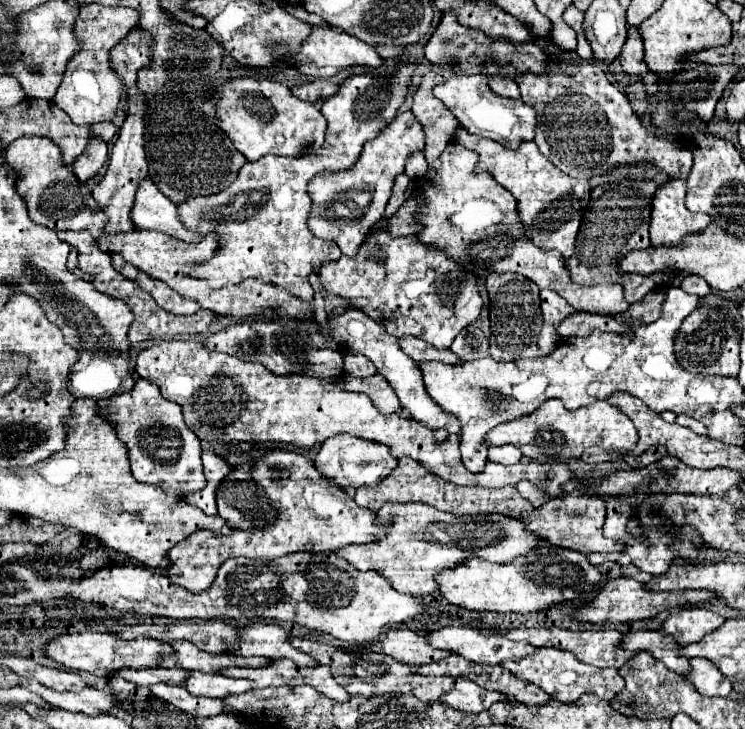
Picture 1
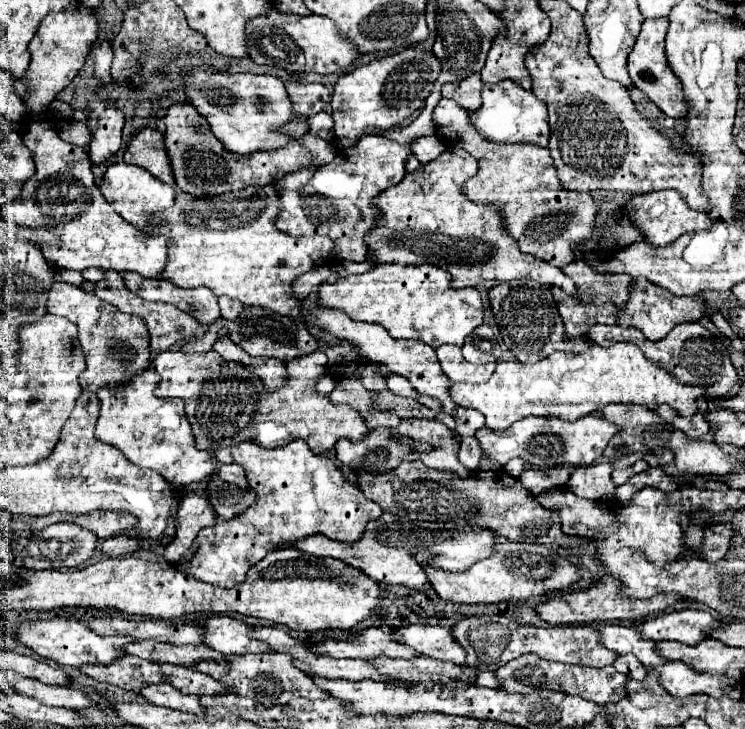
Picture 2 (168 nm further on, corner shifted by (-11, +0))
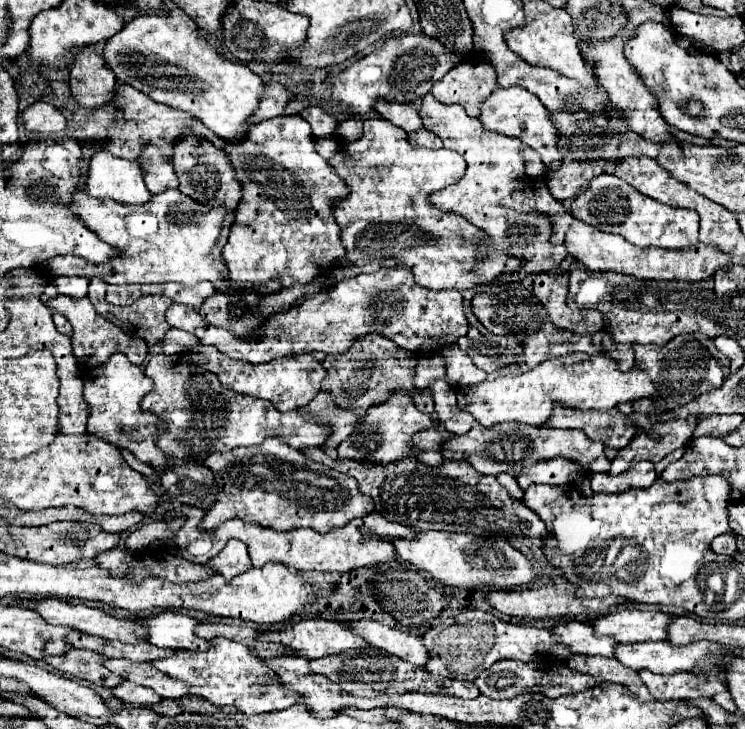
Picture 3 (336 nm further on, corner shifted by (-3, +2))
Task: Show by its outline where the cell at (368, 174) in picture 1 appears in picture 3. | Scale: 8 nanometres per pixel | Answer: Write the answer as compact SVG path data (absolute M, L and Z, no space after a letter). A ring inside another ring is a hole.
M281 115L281 117L271 117L271 119L265 119L263 123L255 123L253 127L249 127L249 133L247 137L243 139L243 143L237 143L231 147L231 143L227 147L223 147L229 157L231 157L231 163L237 171L237 179L243 183L243 199L239 203L239 209L237 209L237 217L235 217L235 223L231 225L231 233L229 233L229 241L227 245L223 247L223 259L227 261L227 267L229 267L229 277L235 281L235 283L255 283L255 285L261 285L265 283L267 279L281 279L281 285L283 287L289 287L293 285L295 281L299 283L311 283L313 277L317 277L325 267L329 267L335 259L341 259L347 251L341 243L341 235L339 235L339 225L335 223L335 203L343 201L347 197L347 185L343 183L343 179L339 179L339 175L335 175L335 167L331 167L329 161L325 161L313 147L313 135L311 135L311 129L309 129L309 123L305 119L301 119L299 115Z

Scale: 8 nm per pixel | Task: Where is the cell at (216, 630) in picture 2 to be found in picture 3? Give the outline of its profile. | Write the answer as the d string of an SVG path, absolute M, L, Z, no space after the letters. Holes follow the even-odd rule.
M163 611L143 619L141 623L149 629L149 641L157 647L191 651L203 651L211 647L209 639L201 639L195 635L195 627L199 627L199 621L195 617L175 611Z

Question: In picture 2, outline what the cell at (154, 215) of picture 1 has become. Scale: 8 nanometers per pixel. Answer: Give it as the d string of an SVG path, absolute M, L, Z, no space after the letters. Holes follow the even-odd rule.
M125 161L113 163L107 167L103 181L101 181L103 197L113 205L113 209L127 221L133 223L137 229L147 225L147 217L159 209L167 209L173 205L175 189L171 185L163 185L159 179L155 179L151 173L147 173L143 167L129 165Z

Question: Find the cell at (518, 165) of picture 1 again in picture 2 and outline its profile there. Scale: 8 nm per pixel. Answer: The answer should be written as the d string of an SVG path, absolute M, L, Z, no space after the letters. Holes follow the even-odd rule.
M441 99L437 103L433 119L443 141L447 139L447 143L469 151L479 163L477 175L463 185L465 197L473 203L495 205L501 209L501 217L505 221L503 225L507 233L517 241L521 253L531 253L555 267L563 267L579 257L577 245L591 239L597 203L589 193L565 191L559 185L547 147L487 141L471 125L469 111L451 99Z

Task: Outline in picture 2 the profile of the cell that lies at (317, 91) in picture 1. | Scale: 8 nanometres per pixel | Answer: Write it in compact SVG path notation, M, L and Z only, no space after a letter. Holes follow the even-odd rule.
M287 81L285 83L289 99L293 103L295 115L315 115L323 109L327 109L327 103L331 101L331 93L321 83L299 83L299 81Z

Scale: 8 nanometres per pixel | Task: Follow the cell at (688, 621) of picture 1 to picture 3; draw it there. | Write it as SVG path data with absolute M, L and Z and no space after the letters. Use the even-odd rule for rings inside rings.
M617 609L607 617L595 619L591 625L597 635L611 635L619 643L637 641L659 641L667 639L667 627L675 615L663 611L639 611L639 609Z

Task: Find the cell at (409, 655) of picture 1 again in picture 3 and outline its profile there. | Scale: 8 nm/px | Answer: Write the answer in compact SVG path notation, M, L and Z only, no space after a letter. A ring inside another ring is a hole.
M307 619L299 621L285 631L269 631L259 635L261 641L273 641L295 651L297 657L319 659L327 655L337 655L347 649L365 649L361 635L353 635L347 623Z

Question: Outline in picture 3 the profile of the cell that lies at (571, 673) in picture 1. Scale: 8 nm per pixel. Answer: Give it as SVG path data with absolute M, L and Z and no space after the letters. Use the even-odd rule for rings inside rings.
M499 661L485 669L477 679L475 685L479 691L491 699L511 699L521 693L543 693L547 697L561 697L567 693L579 693L585 691L587 687L597 687L601 681L597 681L593 675L571 671L567 665L555 665L555 667L533 667L529 663L519 663L519 661Z

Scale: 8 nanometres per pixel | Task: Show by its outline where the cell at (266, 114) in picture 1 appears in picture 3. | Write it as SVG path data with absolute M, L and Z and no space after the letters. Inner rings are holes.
M181 9L171 11L169 15L141 15L107 41L103 57L123 83L157 103L201 119L207 129L219 135L219 139L241 143L249 119L259 107L265 83L249 67L217 55L199 33L201 31Z

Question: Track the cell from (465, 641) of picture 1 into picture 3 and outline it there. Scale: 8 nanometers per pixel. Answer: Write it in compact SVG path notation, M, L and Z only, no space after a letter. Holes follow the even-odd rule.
M353 621L351 629L361 635L371 647L377 647L389 655L397 655L405 661L411 661L419 667L427 665L427 647L423 643L421 637L417 635L409 635L403 631L397 631L395 627L387 627L379 621Z

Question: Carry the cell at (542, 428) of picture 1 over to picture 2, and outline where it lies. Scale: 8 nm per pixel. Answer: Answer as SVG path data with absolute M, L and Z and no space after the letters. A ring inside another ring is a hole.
M587 415L577 421L559 421L557 417L543 419L543 417L527 417L523 421L515 421L505 431L493 431L481 427L475 433L475 439L481 443L487 459L499 467L505 467L511 459L519 457L529 465L537 467L555 467L561 463L571 465L591 465L599 459L609 443L609 439L617 433L615 425L603 421L597 415Z

